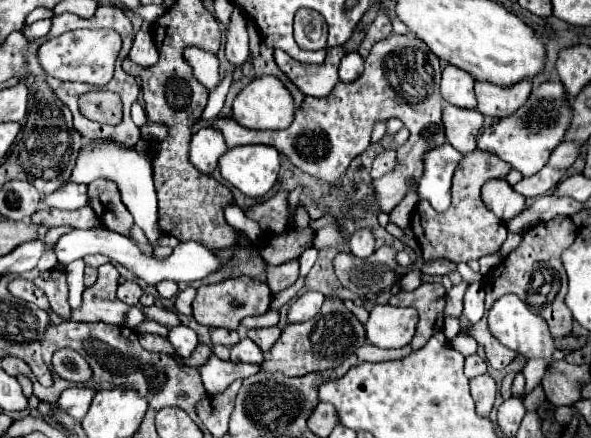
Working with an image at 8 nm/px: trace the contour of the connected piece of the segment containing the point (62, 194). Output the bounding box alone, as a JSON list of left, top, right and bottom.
[42,183,88,211]

